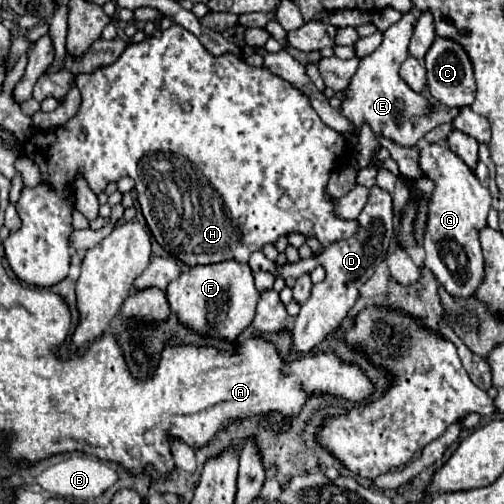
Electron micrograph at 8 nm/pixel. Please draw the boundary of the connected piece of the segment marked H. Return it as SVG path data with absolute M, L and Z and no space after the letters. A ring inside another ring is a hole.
M171 25L167 31L161 33L161 37L147 37L141 43L127 45L127 49L121 53L121 57L113 65L101 67L91 75L77 73L73 87L77 87L81 91L81 107L79 107L77 115L73 119L69 119L65 125L61 125L49 133L33 135L23 145L23 155L27 159L31 159L41 171L41 183L37 187L23 187L21 197L17 201L17 213L21 217L21 227L17 231L11 231L11 235L3 241L7 261L13 269L13 273L21 281L25 281L29 285L37 285L37 287L51 287L51 285L55 285L67 277L69 261L71 261L71 255L69 255L71 231L73 231L73 223L71 223L73 205L69 203L69 199L71 199L71 193L75 191L75 181L79 175L87 181L89 189L95 195L103 193L111 181L119 181L121 177L131 177L135 181L137 199L141 203L147 227L155 235L157 243L165 251L169 251L173 257L177 257L179 261L183 261L191 267L229 261L229 259L239 261L239 263L247 263L247 259L253 251L261 251L261 247L265 243L275 243L281 235L289 235L289 233L303 233L305 237L313 235L321 241L323 247L329 247L329 243L339 241L339 239L349 239L357 233L357 221L345 223L345 221L337 219L333 215L333 201L325 199L325 187L327 187L329 175L337 167L337 163L343 159L343 155L347 153L347 143L341 139L341 135L337 131L333 131L331 127L327 127L319 119L319 115L315 113L315 109L311 107L309 99L303 93L299 93L287 81L273 75L267 67L249 67L241 57L231 55L231 53L221 55L221 57L213 57L207 53L207 49L199 43L199 39L191 31L187 31L181 25ZM81 129L87 131L85 141L77 139L77 133Z

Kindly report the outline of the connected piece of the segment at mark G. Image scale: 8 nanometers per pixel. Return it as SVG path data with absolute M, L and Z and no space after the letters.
M427 143L419 149L419 167L425 177L435 183L435 189L429 197L427 205L427 225L423 235L423 249L425 249L425 267L433 271L433 275L443 283L447 293L455 297L469 297L475 293L483 279L483 255L479 247L479 229L487 225L487 211L491 207L489 189L479 183L475 173L443 143Z

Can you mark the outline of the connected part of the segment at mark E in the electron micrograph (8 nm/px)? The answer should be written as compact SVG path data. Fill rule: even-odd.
M405 13L401 17L401 21L391 25L383 33L381 45L371 55L363 57L359 61L357 73L349 81L347 89L343 91L339 113L353 123L355 135L359 135L361 127L367 123L377 137L387 137L393 143L409 149L409 147L415 147L417 141L425 137L425 133L429 133L437 125L447 123L447 121L451 121L455 117L457 109L451 109L449 113L437 109L435 103L431 103L421 93L415 93L399 77L399 67L409 57L409 49L407 47L409 47L413 29L415 29L415 21L417 21L417 15Z

